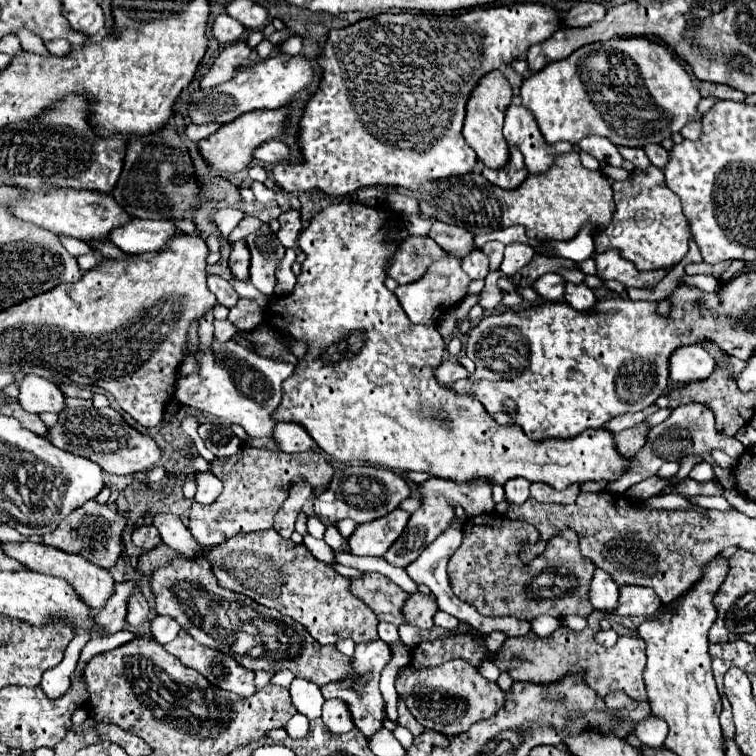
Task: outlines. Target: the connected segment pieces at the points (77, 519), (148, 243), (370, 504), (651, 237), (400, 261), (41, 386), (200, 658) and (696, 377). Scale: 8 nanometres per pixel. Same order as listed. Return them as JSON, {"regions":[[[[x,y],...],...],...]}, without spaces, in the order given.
{"regions":[[[[91,499],[83,507],[79,507],[75,513],[71,513],[69,519],[65,519],[55,531],[43,535],[43,543],[57,547],[57,549],[63,549],[67,553],[81,555],[83,559],[91,561],[93,565],[109,569],[117,563],[117,559],[121,555],[123,523],[117,517],[121,517],[121,515],[117,513],[117,509],[113,505],[97,503],[95,499]]],[[[131,217],[127,225],[121,225],[119,229],[111,231],[111,237],[107,237],[115,247],[129,255],[145,253],[163,249],[167,239],[177,233],[177,227],[169,221],[147,221],[139,217]]],[[[351,463],[351,465],[337,467],[329,487],[315,499],[313,507],[315,507],[315,515],[325,525],[333,525],[345,517],[353,519],[355,523],[367,523],[367,521],[375,521],[375,519],[391,513],[409,495],[411,495],[409,483],[395,471],[383,469],[383,467],[373,467],[373,465],[353,465]]],[[[653,165],[645,171],[633,169],[629,179],[615,181],[611,187],[615,213],[611,223],[595,233],[595,253],[619,249],[621,257],[633,261],[633,265],[641,271],[677,265],[689,251],[691,233],[681,211],[681,201],[673,191],[667,189],[663,171]]],[[[409,235],[403,239],[395,251],[393,261],[387,263],[387,275],[399,285],[417,281],[427,267],[443,257],[443,249],[431,237]]],[[[25,375],[19,381],[19,395],[17,395],[19,405],[29,411],[29,413],[61,413],[63,411],[63,393],[59,387],[43,377],[37,375]]],[[[183,629],[175,637],[175,641],[165,645],[165,649],[175,655],[183,665],[197,669],[203,677],[207,677],[207,681],[225,691],[233,691],[241,697],[251,697],[257,691],[253,683],[255,673],[251,669],[245,669],[225,653],[207,649]]],[[[701,345],[679,347],[671,355],[671,379],[677,383],[691,383],[707,379],[715,369],[713,357]]]]}

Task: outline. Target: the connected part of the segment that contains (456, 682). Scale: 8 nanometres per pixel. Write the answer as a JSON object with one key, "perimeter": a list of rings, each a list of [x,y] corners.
{"perimeter":[[[453,659],[439,667],[427,669],[415,669],[413,665],[409,665],[397,675],[395,689],[397,695],[405,699],[409,713],[423,727],[443,733],[447,737],[465,733],[473,723],[493,717],[505,701],[505,693],[497,687],[497,683],[481,677],[479,671],[463,659]]]}

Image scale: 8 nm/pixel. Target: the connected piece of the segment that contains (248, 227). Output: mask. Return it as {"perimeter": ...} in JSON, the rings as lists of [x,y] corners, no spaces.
{"perimeter":[[[245,215],[245,217],[239,221],[239,225],[225,237],[225,241],[227,241],[227,243],[233,243],[233,241],[237,241],[237,239],[245,239],[249,233],[253,233],[255,229],[259,229],[259,225],[261,225],[259,219]]]}

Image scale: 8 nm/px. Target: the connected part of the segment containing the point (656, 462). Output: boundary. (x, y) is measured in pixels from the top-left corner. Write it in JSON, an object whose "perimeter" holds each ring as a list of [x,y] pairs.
{"perimeter":[[[687,403],[687,405],[679,405],[671,415],[669,419],[665,419],[661,425],[649,429],[649,435],[647,435],[647,443],[645,443],[645,449],[641,449],[639,455],[633,455],[631,457],[631,465],[627,465],[627,473],[623,477],[619,477],[619,481],[611,481],[607,485],[607,491],[609,493],[623,493],[627,491],[631,485],[635,483],[641,483],[643,479],[655,475],[659,471],[659,467],[665,463],[665,461],[679,461],[681,457],[693,453],[693,455],[701,455],[701,457],[709,457],[709,453],[713,449],[721,449],[725,451],[729,457],[741,457],[745,447],[743,443],[739,441],[733,441],[731,437],[721,437],[715,429],[715,417],[711,413],[711,409],[707,409],[705,405],[699,405],[699,403]]]}

